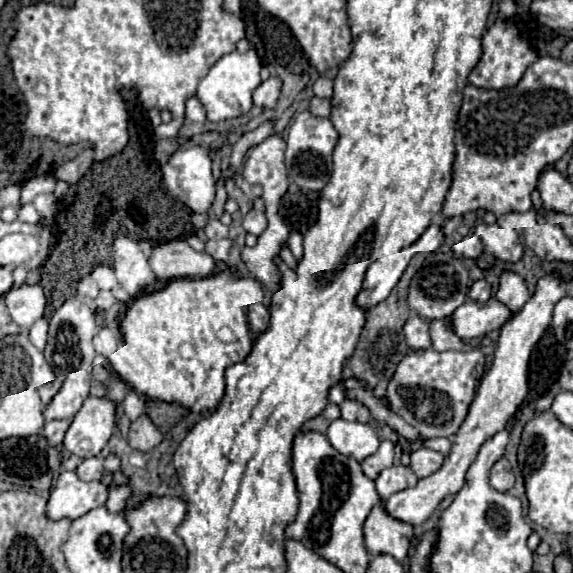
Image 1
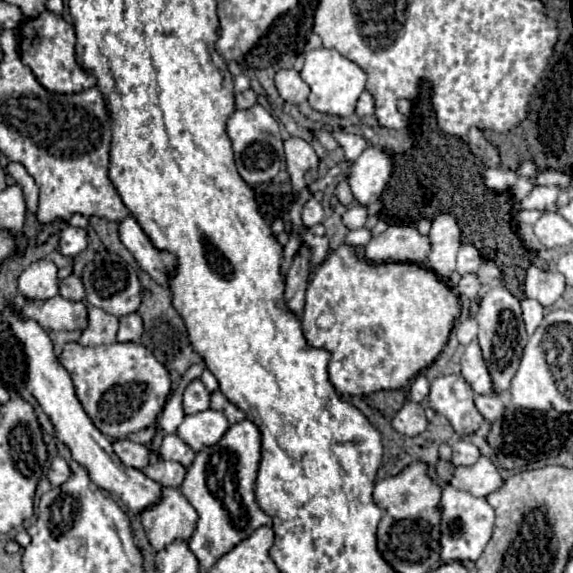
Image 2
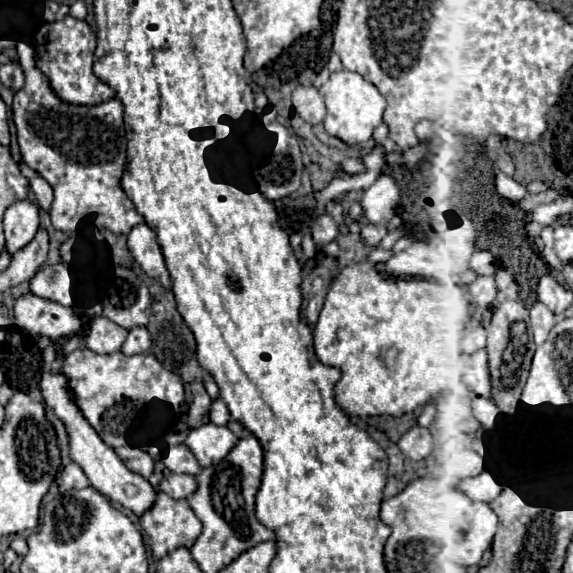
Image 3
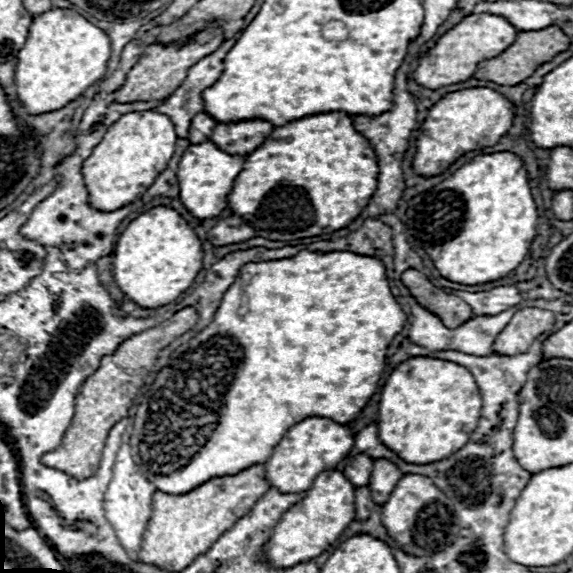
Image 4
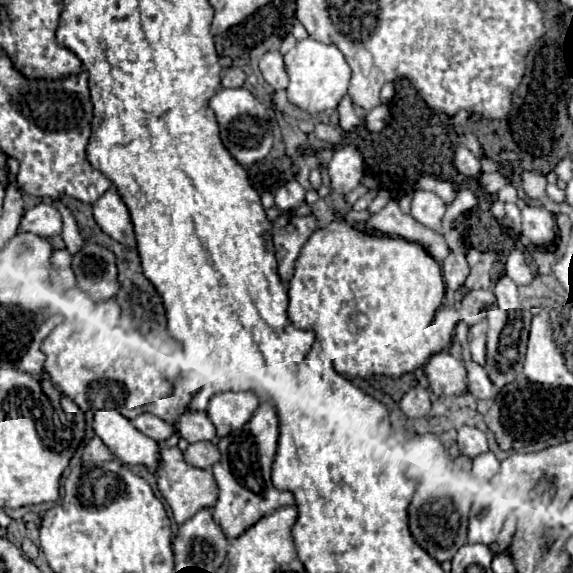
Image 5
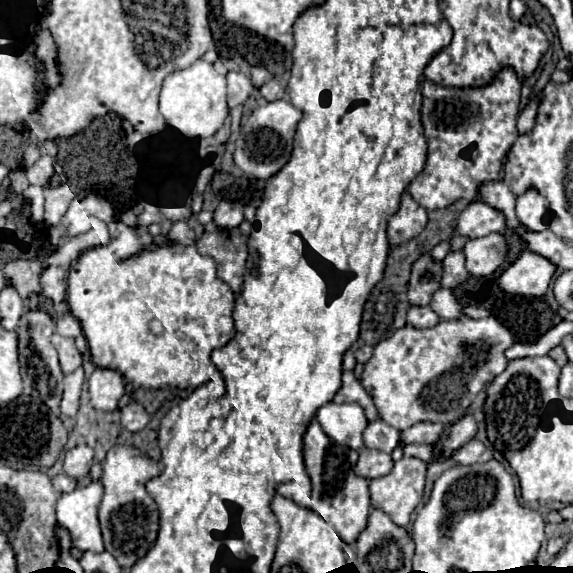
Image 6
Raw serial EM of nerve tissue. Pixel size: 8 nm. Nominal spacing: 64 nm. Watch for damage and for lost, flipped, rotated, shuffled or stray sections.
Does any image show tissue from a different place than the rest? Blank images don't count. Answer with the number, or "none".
4

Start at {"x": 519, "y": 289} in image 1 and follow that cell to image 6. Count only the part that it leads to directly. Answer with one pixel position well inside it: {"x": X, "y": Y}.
{"x": 481, "y": 257}

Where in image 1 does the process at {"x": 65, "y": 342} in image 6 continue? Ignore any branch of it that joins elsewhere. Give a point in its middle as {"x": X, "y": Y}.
{"x": 68, "y": 403}

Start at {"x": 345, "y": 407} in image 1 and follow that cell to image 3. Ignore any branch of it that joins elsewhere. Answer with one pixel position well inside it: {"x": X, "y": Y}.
{"x": 196, "y": 414}

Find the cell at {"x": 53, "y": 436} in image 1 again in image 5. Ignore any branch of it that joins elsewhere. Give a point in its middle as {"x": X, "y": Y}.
{"x": 479, "y": 383}

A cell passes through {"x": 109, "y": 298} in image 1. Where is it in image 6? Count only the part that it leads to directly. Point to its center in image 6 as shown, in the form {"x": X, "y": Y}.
{"x": 52, "y": 280}

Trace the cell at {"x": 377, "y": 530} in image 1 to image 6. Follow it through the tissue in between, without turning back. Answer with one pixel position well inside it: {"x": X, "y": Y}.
{"x": 397, "y": 494}

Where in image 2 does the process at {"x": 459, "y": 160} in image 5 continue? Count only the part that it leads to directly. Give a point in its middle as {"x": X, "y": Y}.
{"x": 497, "y": 179}

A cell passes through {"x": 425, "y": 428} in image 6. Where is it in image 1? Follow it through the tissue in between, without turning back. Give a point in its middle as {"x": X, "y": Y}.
{"x": 424, "y": 462}

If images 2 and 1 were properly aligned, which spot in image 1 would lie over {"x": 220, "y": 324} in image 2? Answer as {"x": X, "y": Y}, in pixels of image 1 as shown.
{"x": 330, "y": 333}

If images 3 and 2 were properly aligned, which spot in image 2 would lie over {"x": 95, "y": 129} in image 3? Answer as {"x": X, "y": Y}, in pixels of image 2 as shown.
{"x": 77, "y": 119}

